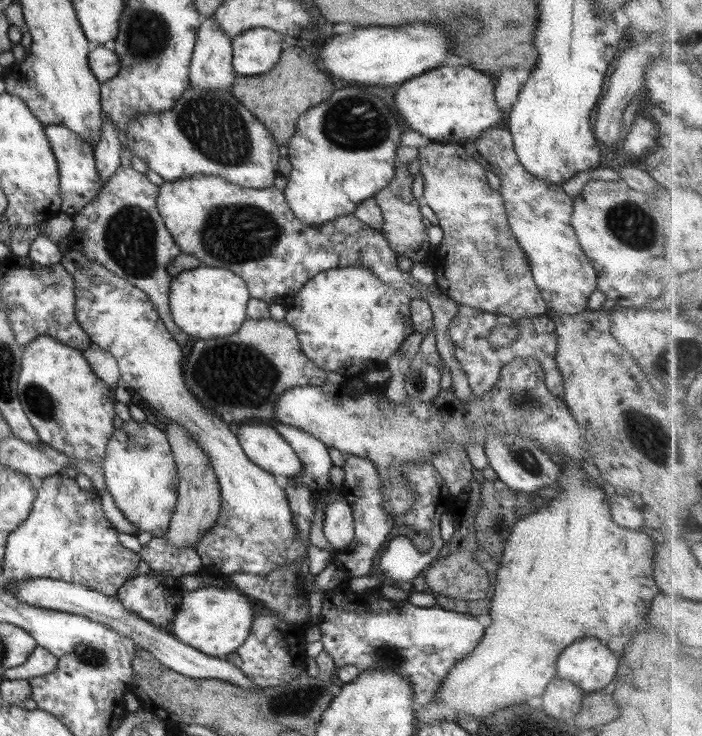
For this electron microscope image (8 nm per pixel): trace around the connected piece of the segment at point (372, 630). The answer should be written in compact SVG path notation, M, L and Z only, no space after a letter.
M347 580L333 589L322 591L322 609L318 627L322 632L319 640L323 644L323 651L328 652L337 669L344 664L352 664L361 672L376 671L379 669L391 669L404 678L413 693L413 710L420 711L422 708L433 706L438 703L437 695L443 686L448 673L460 660L464 660L472 650L479 646L485 624L481 618L470 614L462 606L432 606L420 607L410 602L396 602L386 600L378 594L380 589L365 590L360 593L353 591Z

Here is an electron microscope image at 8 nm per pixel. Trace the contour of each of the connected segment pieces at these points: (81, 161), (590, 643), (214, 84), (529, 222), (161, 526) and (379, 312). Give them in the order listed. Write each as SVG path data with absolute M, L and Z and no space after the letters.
M44 125L44 132L58 163L61 213L74 216L99 196L106 181L100 179L100 173L96 169L92 143L84 141L82 137L60 125Z
M594 637L583 638L568 645L558 657L556 662L557 677L570 680L582 691L591 693L592 691L604 691L604 688L624 671L618 664L620 657L612 653L608 646L604 645L600 639Z
M203 17L189 66L190 84L200 89L230 89L238 76L232 66L230 37L212 17Z
M490 127L474 142L466 143L464 149L482 164L484 170L492 170L500 178L499 192L507 209L508 223L529 259L533 279L549 310L567 315L584 311L590 294L597 289L598 275L571 226L573 198L561 185L540 180L526 171L518 161L512 133L508 130Z
M132 418L128 419L122 423L120 428L114 429L101 466L104 470L106 490L112 494L112 498L116 506L122 511L123 516L138 528L138 532L150 532L153 537L165 535L172 518L172 512L175 511L177 486L180 480L176 461L165 431L148 423L148 421L140 422Z
M356 266L336 268L328 270L328 272L319 272L316 276L313 276L308 280L308 282L298 291L298 294L293 297L293 303L288 304L286 307L285 322L290 324L292 328L296 330L301 349L304 351L304 354L318 366L318 368L327 372L337 372L343 377L350 379L351 377L355 378L357 376L363 376L376 368L381 368L385 364L385 361L387 361L394 353L396 353L396 350L400 348L400 344L408 339L408 336L411 336L414 333L411 324L410 301L411 298L408 294L404 294L404 292L398 290L398 288L392 288L390 284L384 284L376 274L372 274L372 272L368 271L366 268Z

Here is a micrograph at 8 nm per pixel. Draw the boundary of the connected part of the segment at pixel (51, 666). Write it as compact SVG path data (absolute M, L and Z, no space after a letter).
M36 645L26 662L21 664L20 667L4 670L2 679L32 680L34 677L46 676L48 673L52 673L57 666L58 658L52 652L48 652L45 648Z

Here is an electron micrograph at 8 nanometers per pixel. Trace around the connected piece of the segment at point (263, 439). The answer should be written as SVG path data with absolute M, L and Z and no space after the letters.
M246 424L237 437L246 456L266 472L288 478L303 474L302 460L272 426Z

